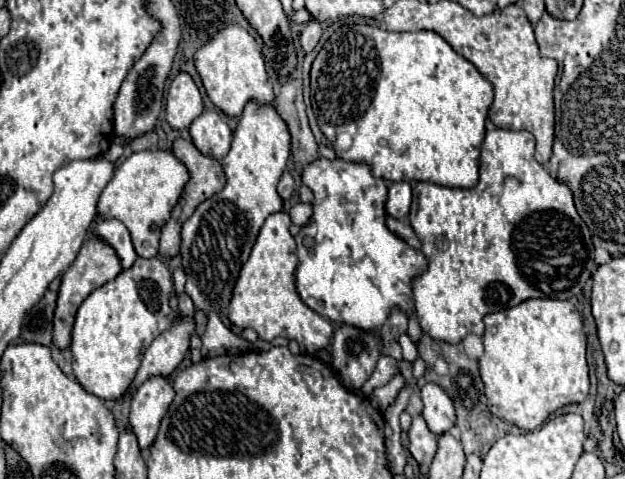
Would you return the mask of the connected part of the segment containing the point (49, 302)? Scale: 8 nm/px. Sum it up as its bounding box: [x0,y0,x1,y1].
[16,278,60,346]

